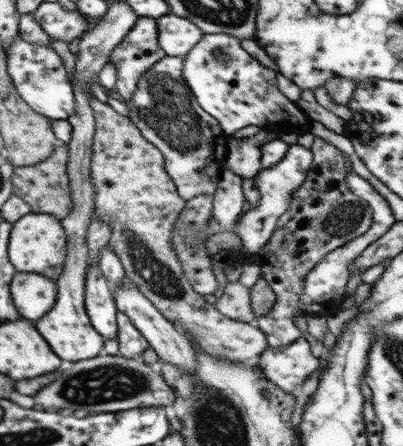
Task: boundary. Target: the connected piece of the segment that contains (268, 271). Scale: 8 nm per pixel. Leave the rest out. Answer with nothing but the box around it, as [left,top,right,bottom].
[254,137,372,348]

